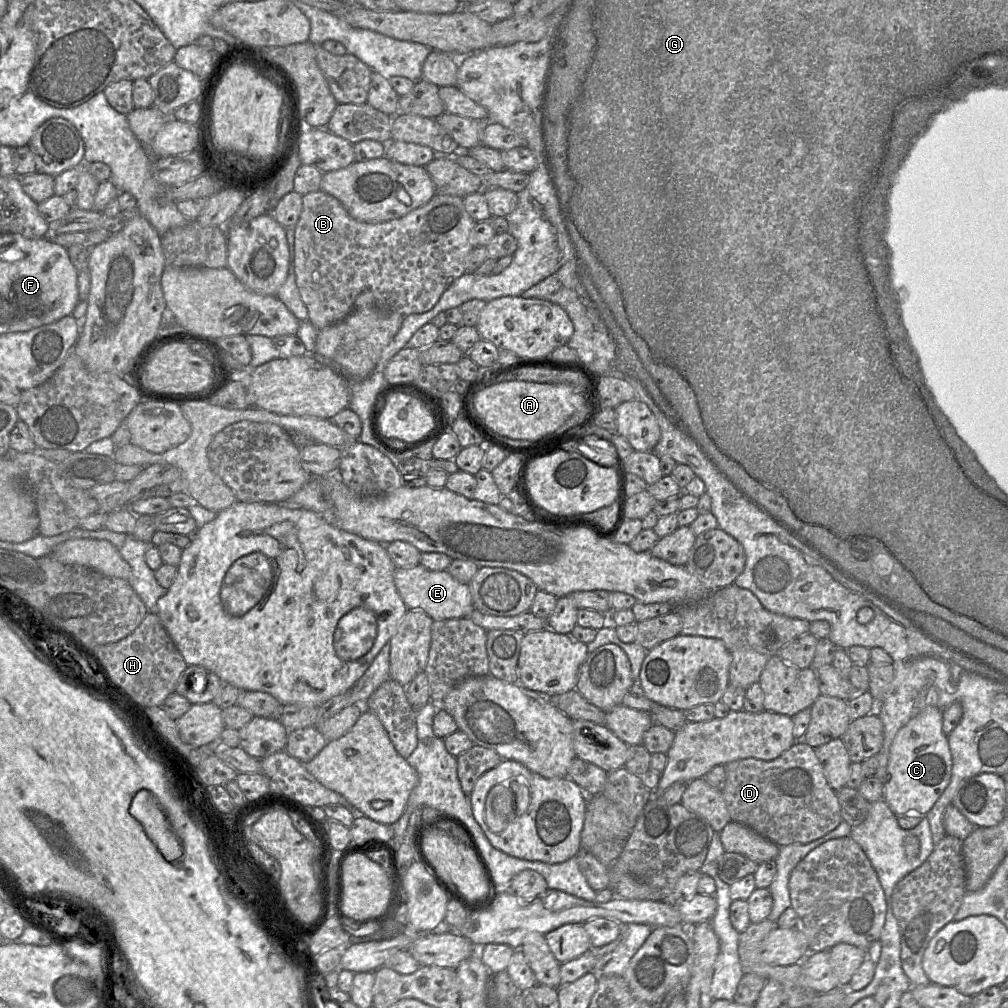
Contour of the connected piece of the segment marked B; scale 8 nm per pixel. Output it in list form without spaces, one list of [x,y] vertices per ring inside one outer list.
[[[322,190],[303,195],[302,211],[294,227],[294,271],[301,299],[308,311],[308,321],[317,330],[321,330],[343,320],[353,310],[356,297],[364,290],[370,290],[384,308],[396,311],[404,317],[427,312],[438,302],[443,292],[466,272],[465,258],[473,249],[470,233],[475,224],[476,222],[465,209],[463,198],[459,196],[436,193],[428,203],[412,210],[403,217],[385,222],[367,223],[351,217],[338,199]]]

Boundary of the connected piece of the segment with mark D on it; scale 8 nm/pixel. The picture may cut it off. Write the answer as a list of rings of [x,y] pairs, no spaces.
[[[797,740],[791,748],[772,761],[747,758],[725,765],[726,783],[722,791],[731,821],[751,828],[778,846],[807,844],[833,831],[843,821],[837,792],[829,785],[815,748]]]

